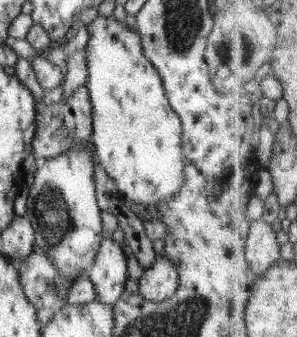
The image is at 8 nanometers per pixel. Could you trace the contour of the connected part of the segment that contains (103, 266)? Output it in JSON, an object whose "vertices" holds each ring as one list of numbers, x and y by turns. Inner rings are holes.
{"vertices":[[112,237,101,240,94,264,86,274,94,283,96,301,112,307,119,299,128,277,127,259,120,244]]}

